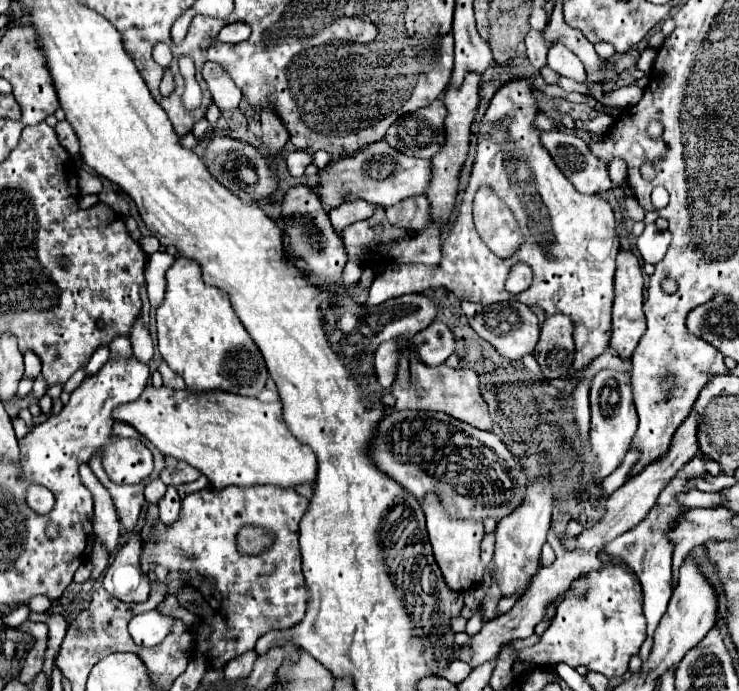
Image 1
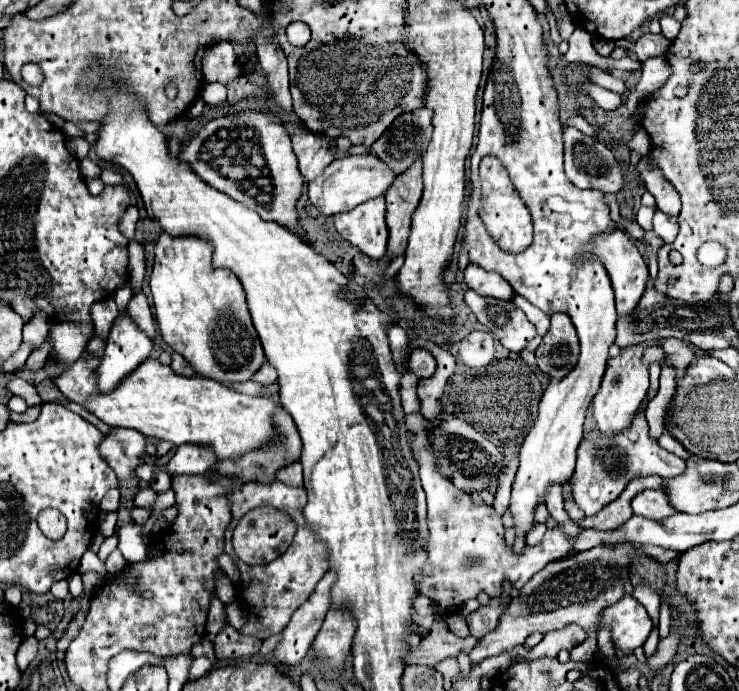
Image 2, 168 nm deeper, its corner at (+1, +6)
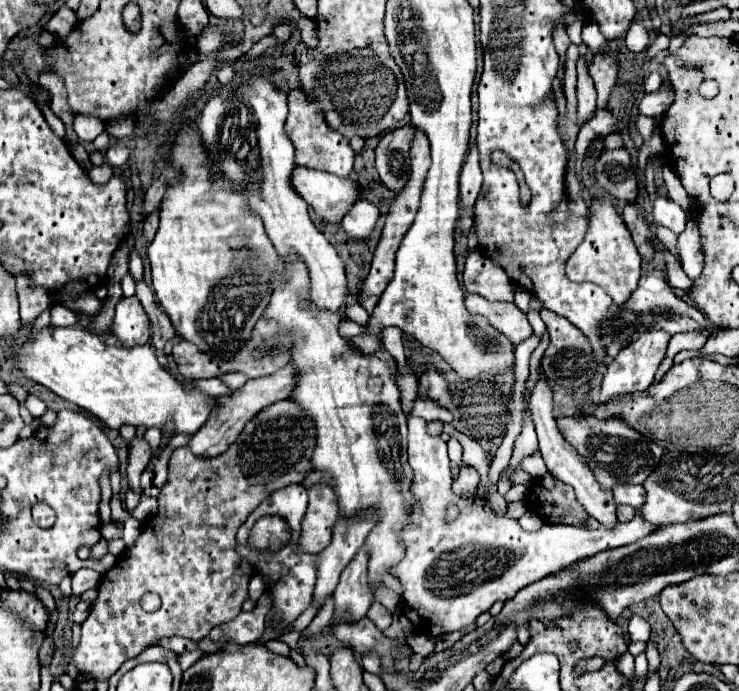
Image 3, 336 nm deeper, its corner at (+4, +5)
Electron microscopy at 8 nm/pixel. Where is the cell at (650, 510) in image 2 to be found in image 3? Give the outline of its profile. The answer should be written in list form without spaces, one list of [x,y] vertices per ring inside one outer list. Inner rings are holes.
[[[614,485],[614,499],[616,503],[632,505],[634,509],[642,507],[642,501],[646,501],[646,493],[642,485]]]

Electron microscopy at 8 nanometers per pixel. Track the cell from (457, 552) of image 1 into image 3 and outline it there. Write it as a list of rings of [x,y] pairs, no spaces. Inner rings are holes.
[[[420,417],[408,419],[408,463],[414,471],[412,489],[414,497],[418,501],[416,509],[410,513],[408,523],[400,531],[398,541],[404,545],[404,557],[402,561],[392,567],[390,575],[396,577],[402,583],[402,601],[404,601],[404,615],[414,625],[416,633],[424,633],[430,637],[440,637],[440,633],[452,633],[460,631],[468,625],[472,625],[478,615],[488,611],[496,601],[508,601],[524,589],[526,585],[540,581],[542,577],[548,577],[556,573],[562,567],[568,567],[580,559],[594,557],[600,551],[608,551],[614,547],[622,547],[628,543],[634,543],[648,535],[650,531],[658,529],[654,525],[646,525],[642,517],[634,517],[630,523],[618,523],[612,529],[606,529],[600,525],[600,529],[582,529],[582,527],[568,527],[568,525],[548,525],[544,523],[536,533],[524,531],[516,519],[510,519],[506,515],[496,515],[488,501],[482,497],[476,499],[464,499],[452,493],[452,475],[450,475],[450,459],[446,441],[440,437],[430,437],[426,433],[426,421]],[[448,505],[458,507],[458,517],[454,521],[446,521],[446,509]]]

